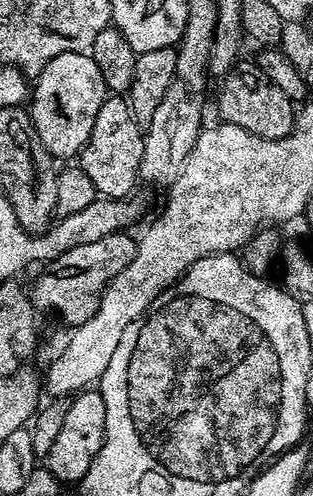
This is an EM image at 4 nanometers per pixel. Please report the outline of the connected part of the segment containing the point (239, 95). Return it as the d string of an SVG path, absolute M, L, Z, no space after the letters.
M235 66L226 73L218 92L218 117L224 124L235 124L260 138L275 140L284 138L294 128L295 101L289 100L282 91L258 71L257 67Z

